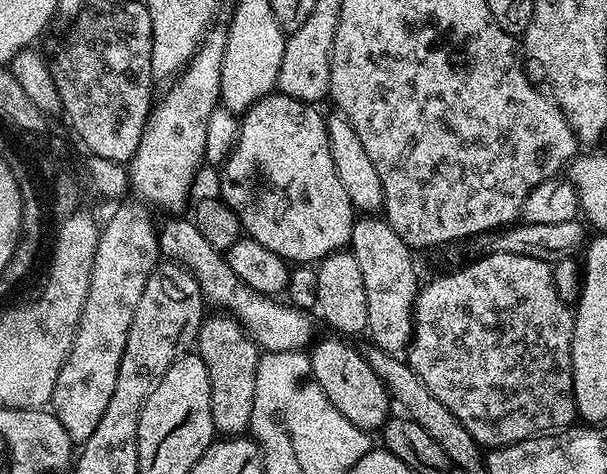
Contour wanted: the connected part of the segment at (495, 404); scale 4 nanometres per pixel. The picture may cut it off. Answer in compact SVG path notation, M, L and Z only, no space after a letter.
M484 253L477 261L448 273L445 277L436 277L428 286L416 294L416 315L412 330L412 341L406 350L408 366L426 385L430 395L446 407L470 431L470 435L482 447L513 445L527 437L538 437L563 431L577 420L576 400L574 399L574 379L572 378L572 332L576 318L569 302L563 301L555 289L553 266L540 259L527 258L523 255L502 253Z

